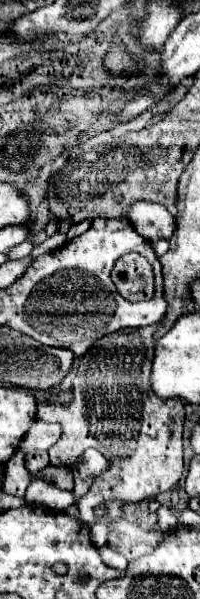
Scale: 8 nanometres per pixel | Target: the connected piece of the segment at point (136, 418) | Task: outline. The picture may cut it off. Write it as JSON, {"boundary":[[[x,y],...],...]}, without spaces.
{"boundary":[[[170,311],[160,323],[120,329],[98,339],[78,359],[78,373],[72,383],[74,399],[64,407],[38,407],[40,421],[58,423],[62,427],[58,443],[48,451],[52,465],[58,465],[58,457],[68,455],[68,449],[74,449],[74,445],[82,449],[96,447],[112,461],[112,467],[104,471],[102,481],[94,481],[88,495],[80,499],[82,521],[86,521],[86,509],[96,505],[96,495],[100,501],[118,499],[122,505],[138,505],[144,499],[172,489],[182,477],[184,405],[176,399],[156,397],[150,387],[154,341],[168,333],[180,315],[182,311]]]}

